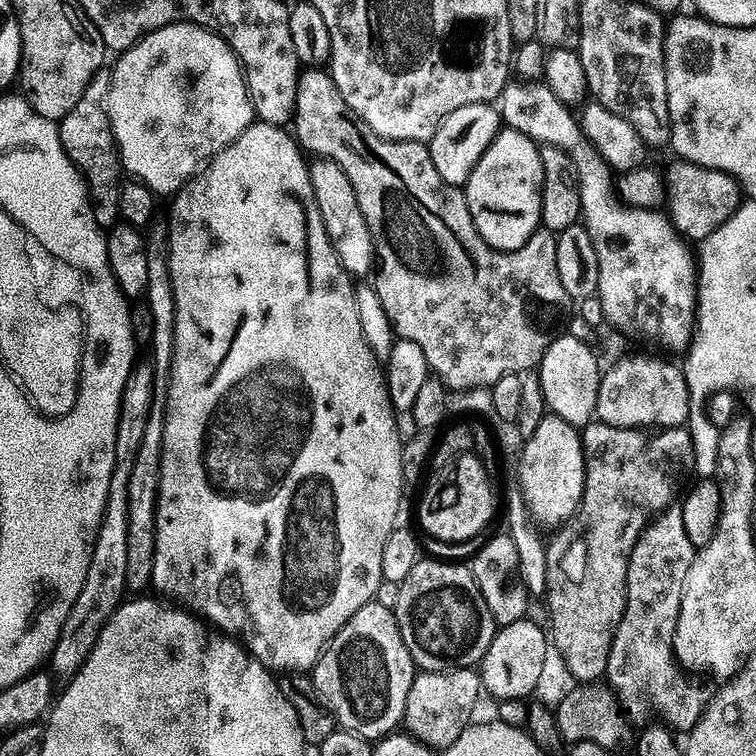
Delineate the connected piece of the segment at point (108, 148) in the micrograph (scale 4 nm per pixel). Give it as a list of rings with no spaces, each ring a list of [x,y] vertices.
[[[102,70],[94,74],[90,86],[86,86],[86,94],[78,98],[74,110],[66,114],[58,122],[60,141],[74,166],[84,175],[84,187],[88,189],[88,196],[92,200],[94,218],[100,227],[107,230],[120,220],[120,185],[122,183],[122,169],[120,156],[116,152],[116,139],[108,121],[108,112],[104,109],[104,99],[108,96],[110,75]]]

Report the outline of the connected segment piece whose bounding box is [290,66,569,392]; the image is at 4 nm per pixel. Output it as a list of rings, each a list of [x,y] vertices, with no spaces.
[[[308,66],[301,71],[298,78],[296,105],[290,124],[294,129],[297,144],[305,153],[311,154],[313,152],[311,154],[313,157],[321,160],[333,160],[338,166],[342,166],[346,178],[350,178],[350,186],[354,186],[354,194],[358,194],[358,206],[362,206],[362,218],[366,218],[366,226],[370,226],[370,234],[376,247],[378,261],[378,271],[374,276],[376,294],[381,300],[382,308],[385,310],[389,322],[392,323],[397,337],[401,340],[418,342],[418,346],[422,346],[422,354],[426,354],[426,362],[435,379],[441,380],[445,388],[452,392],[465,392],[471,388],[491,388],[494,382],[498,382],[498,378],[502,378],[506,374],[524,374],[539,365],[542,354],[546,354],[550,342],[554,339],[554,333],[557,331],[557,329],[555,330],[556,323],[559,322],[560,315],[562,315],[561,320],[565,315],[564,304],[569,303],[566,290],[562,290],[562,278],[558,278],[557,233],[541,226],[534,230],[534,234],[530,234],[530,238],[525,244],[518,246],[518,250],[503,252],[490,247],[482,238],[482,234],[478,234],[478,230],[474,226],[474,218],[470,218],[470,210],[466,206],[463,187],[446,182],[442,178],[442,174],[438,174],[438,170],[428,153],[427,143],[418,140],[387,140],[374,134],[374,130],[370,130],[370,126],[366,126],[366,122],[362,122],[362,118],[358,118],[358,114],[354,114],[354,110],[350,110],[350,106],[346,106],[346,98],[342,98],[338,86],[332,81],[331,71],[325,70],[323,67]]]

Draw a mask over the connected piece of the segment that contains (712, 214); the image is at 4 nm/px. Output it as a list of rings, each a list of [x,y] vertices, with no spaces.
[[[679,158],[673,161],[668,168],[668,173],[664,172],[662,176],[666,208],[668,206],[667,219],[671,227],[685,241],[705,240],[715,228],[722,226],[722,222],[726,222],[726,218],[730,218],[730,214],[734,214],[736,208],[740,207],[742,189],[733,177],[727,176],[724,172],[718,172],[713,168],[703,168]]]

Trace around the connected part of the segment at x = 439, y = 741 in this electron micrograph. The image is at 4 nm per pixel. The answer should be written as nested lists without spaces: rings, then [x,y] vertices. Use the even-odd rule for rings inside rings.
[[[475,667],[453,668],[447,672],[417,671],[406,698],[403,723],[407,731],[428,747],[449,748],[473,719],[472,711],[482,697],[480,674]],[[472,716],[472,717],[471,717]]]

